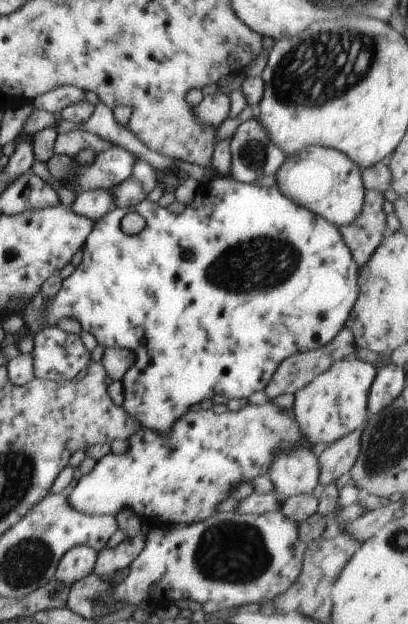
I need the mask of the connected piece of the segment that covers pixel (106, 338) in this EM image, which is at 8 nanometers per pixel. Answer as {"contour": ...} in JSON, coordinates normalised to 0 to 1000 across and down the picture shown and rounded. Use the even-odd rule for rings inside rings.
{"contour":[[[539,282],[507,293],[490,293],[480,314],[446,341],[419,341],[409,333],[375,325],[355,317],[346,325],[321,332],[277,332],[240,353],[206,394],[201,421],[186,434],[157,447],[150,463],[127,484],[113,484],[98,470],[88,473],[59,494],[51,508],[76,530],[135,522],[147,511],[174,510],[196,518],[199,529],[223,534],[243,553],[260,558],[306,558],[333,569],[333,580],[297,609],[301,615],[306,659],[324,665],[346,686],[363,686],[395,696],[412,692],[422,681],[456,663],[471,649],[485,649],[500,639],[517,639],[529,633],[549,633],[559,641],[608,639],[618,631],[647,627],[667,609],[681,588],[716,569],[782,559],[814,548],[824,537],[846,524],[850,510],[863,500],[882,463],[875,454],[880,426],[868,420],[858,399],[848,394],[828,364],[806,357],[765,338],[730,330],[672,300],[632,300],[632,296],[583,292],[566,282]],[[333,340],[358,353],[358,364],[338,377],[306,377],[297,370],[297,351],[314,341]]]}

